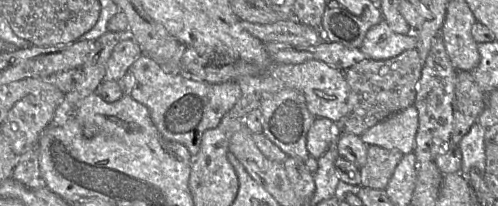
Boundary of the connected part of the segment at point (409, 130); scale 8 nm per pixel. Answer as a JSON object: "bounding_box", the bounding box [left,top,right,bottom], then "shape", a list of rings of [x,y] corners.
{"bounding_box":[360,106,418,155],"shape":[[[410,106],[370,127],[360,138],[367,145],[398,150],[405,155],[414,152],[418,127],[418,111]]]}

